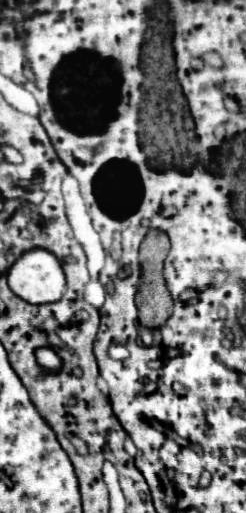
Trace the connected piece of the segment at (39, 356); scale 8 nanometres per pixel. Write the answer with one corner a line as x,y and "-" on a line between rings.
40,348
40,350
36,350
36,360
38,360
38,364
40,364
42,368
46,368
46,370
58,370
58,368
60,368
60,358
58,358
58,354
56,354
54,350
50,350
50,348

